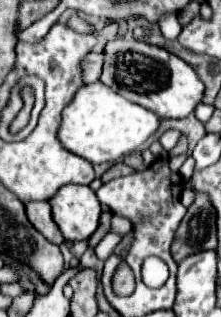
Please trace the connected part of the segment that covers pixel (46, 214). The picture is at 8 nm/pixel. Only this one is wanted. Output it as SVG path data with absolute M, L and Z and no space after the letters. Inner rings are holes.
M40 201L40 203L26 203L26 215L28 221L52 243L60 245L64 243L64 237L58 229L58 225L52 219L52 207L48 201Z

